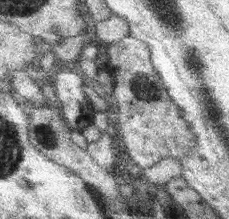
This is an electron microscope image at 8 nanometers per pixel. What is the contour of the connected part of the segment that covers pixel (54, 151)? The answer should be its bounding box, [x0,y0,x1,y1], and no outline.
[32,105,121,199]

